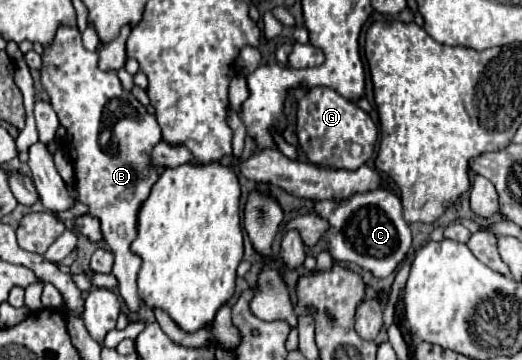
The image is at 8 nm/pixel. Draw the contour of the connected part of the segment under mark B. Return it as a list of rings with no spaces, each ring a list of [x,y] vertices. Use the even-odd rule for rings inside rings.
[[[59,26],[55,32],[51,44],[43,48],[43,66],[41,66],[41,84],[45,92],[49,94],[49,102],[53,110],[59,116],[61,126],[67,130],[67,140],[65,140],[65,152],[73,162],[75,168],[75,188],[77,188],[77,200],[83,202],[89,208],[91,216],[97,216],[101,220],[101,232],[105,242],[109,244],[113,256],[115,256],[115,266],[113,266],[113,276],[117,278],[117,294],[123,300],[125,308],[129,314],[139,312],[139,296],[137,296],[137,274],[141,266],[141,258],[135,256],[129,246],[137,238],[137,214],[139,206],[149,198],[151,186],[159,180],[159,168],[151,166],[151,150],[155,144],[163,140],[161,128],[155,116],[151,116],[141,102],[135,100],[131,92],[127,92],[119,78],[117,72],[103,72],[99,70],[97,62],[99,56],[97,52],[89,52],[81,44],[81,32],[77,26]],[[109,130],[111,142],[115,144],[115,152],[105,152],[99,144],[101,134]]]

